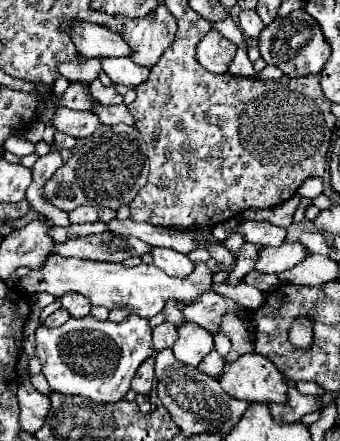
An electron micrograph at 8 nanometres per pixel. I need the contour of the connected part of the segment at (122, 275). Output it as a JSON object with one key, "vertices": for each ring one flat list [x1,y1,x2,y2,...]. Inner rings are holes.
{"vertices":[[49,254,41,270,31,270,21,278,21,288,29,294,35,292,47,292,55,298,63,296,65,292,79,292,93,306,105,306,105,308,125,308,131,314,137,314,141,318,153,318,163,310,163,304,167,300,181,300,191,302,195,296,211,290,211,276,213,272,207,268,207,264,199,262,195,264,193,276,187,280,175,280,173,276,167,276,165,272,159,272,159,268,149,264,139,264,133,268,127,268,123,264,113,262,93,262,93,260,79,260,79,258,63,258]]}

